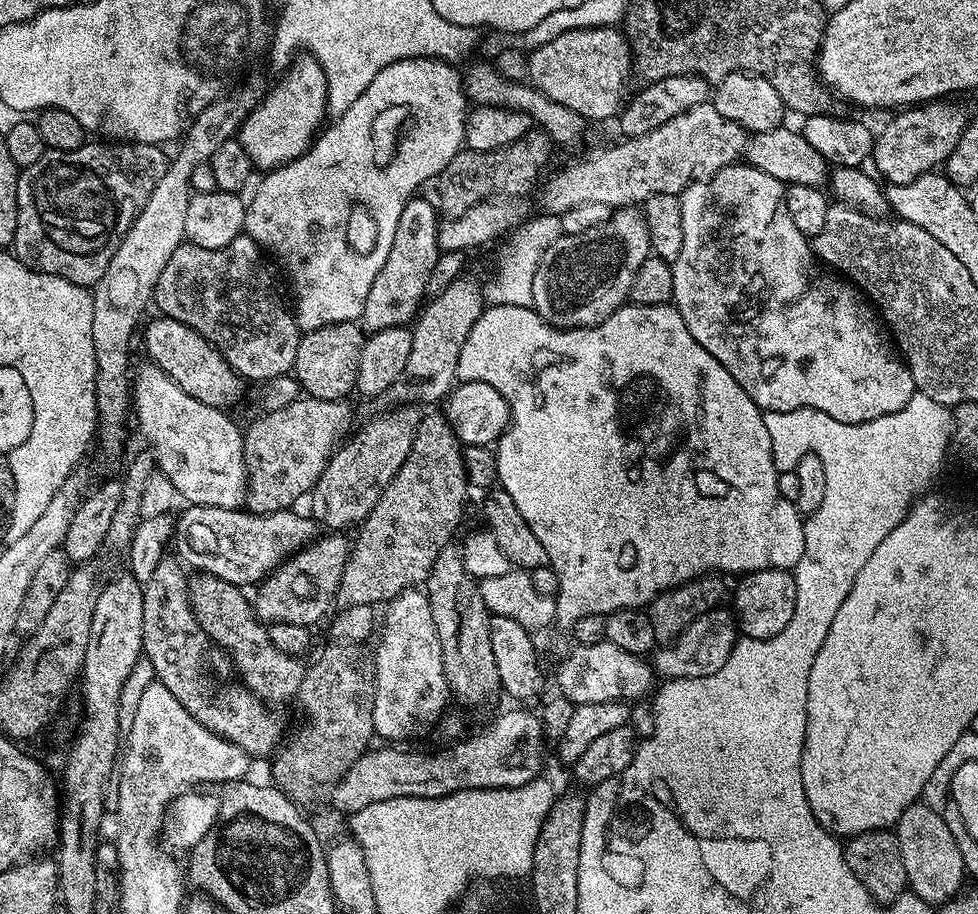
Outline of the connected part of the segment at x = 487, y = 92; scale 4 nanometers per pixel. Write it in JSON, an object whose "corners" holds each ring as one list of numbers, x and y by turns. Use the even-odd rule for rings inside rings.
{"corners":[[495,63,471,64,467,65,467,67,469,66,468,72,466,68,462,79,464,94,473,105,481,108,505,108,515,112,525,112,531,118,533,125,545,133,553,145,579,142,580,127,585,127,586,124,584,117,574,114,574,110,566,110,566,106,562,106,562,102,554,102,550,98,546,98,546,94,542,94,527,82,502,78,502,74,498,74]]}

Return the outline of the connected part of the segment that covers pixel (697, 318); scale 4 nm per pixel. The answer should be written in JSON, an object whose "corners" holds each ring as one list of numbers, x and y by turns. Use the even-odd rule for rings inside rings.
{"corners":[[747,162,728,164,722,170,711,173,707,178,697,178,679,193,682,206,682,254,672,264,674,274,674,294,672,304,682,314,682,322,686,322,686,330,694,334,694,342,702,346,750,394,750,398,764,412,789,412,799,408,813,408,822,414,830,414,838,422,847,424,861,424,870,422,874,418,882,418,886,414,894,414,910,402,915,396,916,384,910,374,907,364,904,363,899,351,894,347,885,325,882,323,875,307,862,295,859,288,847,279,836,274,824,276,817,284,812,284,812,264,814,253,809,237,803,236,794,226,790,214,786,210,784,197,785,185,778,178,770,178,770,174,762,174,762,170,752,168]]}

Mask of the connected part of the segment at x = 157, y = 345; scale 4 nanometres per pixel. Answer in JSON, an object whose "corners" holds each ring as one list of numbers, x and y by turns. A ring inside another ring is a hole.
{"corners":[[160,314,157,317,157,320,149,319,142,328,147,359,174,378,174,382,178,382,178,386,182,386,190,398,198,398,198,402,206,406,229,409,229,405,236,403,244,394,244,377,229,367,220,351,209,340,202,338,202,334,169,316]]}

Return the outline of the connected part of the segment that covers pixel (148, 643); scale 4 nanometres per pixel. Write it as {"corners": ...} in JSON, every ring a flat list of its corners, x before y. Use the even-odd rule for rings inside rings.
{"corners":[[165,555,164,559,152,566,150,578,142,584,143,655,153,667,155,679,166,686,166,690,170,690,170,694,174,694,174,698,178,698,181,706,191,716,198,718,202,726,234,742,234,746,238,746,250,758,271,757,281,747,286,736,284,720,276,713,279,711,239,683,230,685,221,696,213,700,208,693,208,683,212,680,208,673,210,641,195,620,188,597,189,579,185,565,175,555]]}

